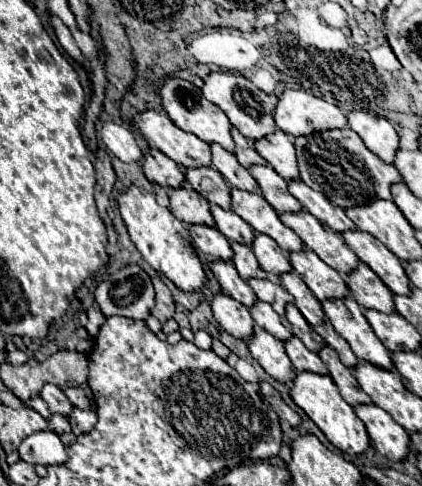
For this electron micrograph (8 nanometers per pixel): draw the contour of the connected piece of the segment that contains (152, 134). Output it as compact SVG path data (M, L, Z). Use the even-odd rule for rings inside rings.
M143 110L133 116L133 122L151 148L161 150L179 166L199 168L211 164L209 144L195 134L177 128L165 112Z

